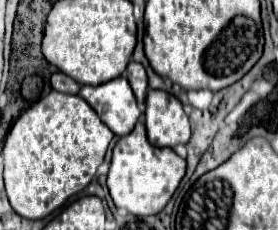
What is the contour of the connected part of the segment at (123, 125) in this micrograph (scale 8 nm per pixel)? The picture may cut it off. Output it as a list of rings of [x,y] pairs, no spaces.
[[[124,75],[96,87],[82,87],[80,95],[118,137],[128,135],[140,117],[136,97]]]

